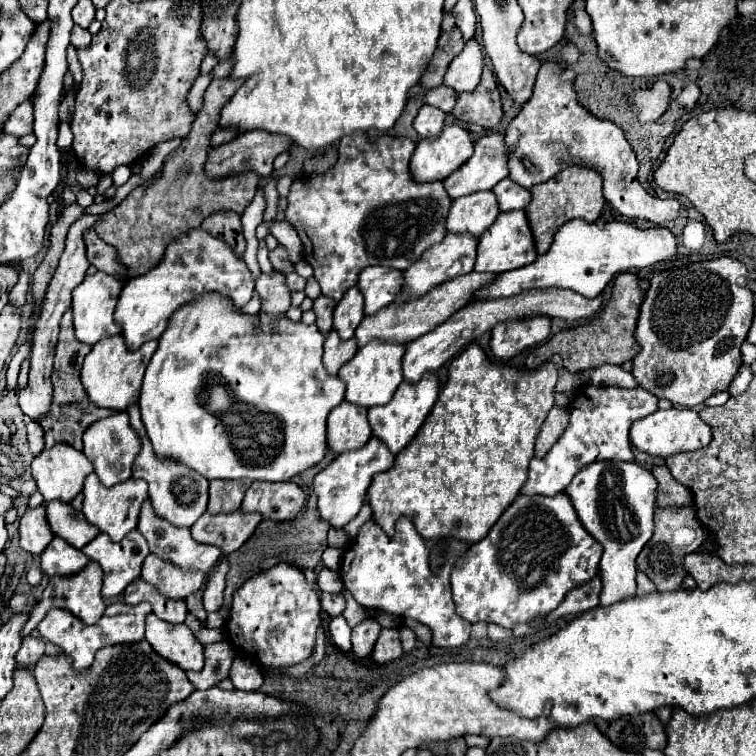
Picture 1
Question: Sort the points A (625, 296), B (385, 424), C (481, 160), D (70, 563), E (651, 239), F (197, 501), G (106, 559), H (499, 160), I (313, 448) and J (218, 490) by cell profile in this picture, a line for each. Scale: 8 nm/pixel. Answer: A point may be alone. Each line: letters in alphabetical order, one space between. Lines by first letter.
A
B
C H
D
E
F
G
I
J

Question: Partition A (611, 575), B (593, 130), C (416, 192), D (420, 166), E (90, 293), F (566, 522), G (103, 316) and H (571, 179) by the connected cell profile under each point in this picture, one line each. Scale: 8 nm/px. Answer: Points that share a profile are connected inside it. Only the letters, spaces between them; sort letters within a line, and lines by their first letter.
A
B
C
D
E G
F
H

